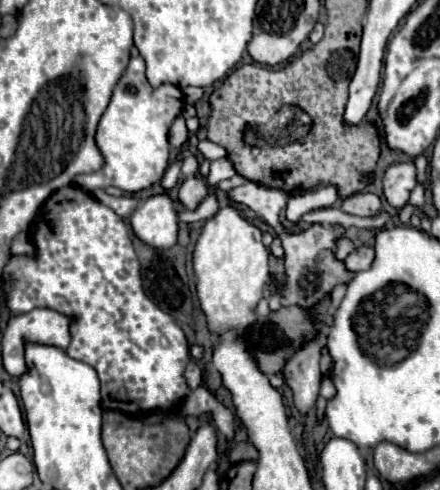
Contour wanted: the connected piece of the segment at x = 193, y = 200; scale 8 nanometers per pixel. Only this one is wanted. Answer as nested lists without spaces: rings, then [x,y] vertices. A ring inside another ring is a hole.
[[[185,177],[181,187],[179,187],[179,201],[181,201],[181,205],[185,209],[193,211],[201,203],[201,197],[207,195],[207,189],[209,189],[209,185],[205,181],[195,181],[193,177]],[[199,185],[201,185],[201,191],[199,191]]]

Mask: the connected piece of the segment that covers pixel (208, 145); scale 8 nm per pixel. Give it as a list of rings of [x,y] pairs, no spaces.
[[[207,139],[199,141],[197,147],[195,147],[195,151],[201,153],[201,155],[203,155],[205,159],[209,159],[209,161],[215,161],[215,159],[221,159],[221,157],[227,155],[227,151],[225,151],[223,147],[219,147],[219,145],[215,145],[215,143],[207,141]]]

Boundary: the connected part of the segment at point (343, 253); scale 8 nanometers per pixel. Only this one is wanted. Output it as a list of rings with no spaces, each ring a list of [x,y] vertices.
[[[341,237],[341,239],[337,241],[337,251],[335,251],[335,257],[337,257],[337,259],[345,259],[351,251],[355,251],[353,241],[349,241],[349,239]]]

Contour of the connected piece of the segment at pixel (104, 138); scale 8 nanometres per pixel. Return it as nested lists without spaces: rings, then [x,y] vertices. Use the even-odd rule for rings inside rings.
[[[133,57],[97,125],[95,143],[103,157],[103,167],[95,173],[77,175],[73,183],[85,191],[105,189],[113,185],[125,193],[137,193],[161,181],[169,165],[167,133],[173,119],[183,111],[183,105],[185,97],[179,87],[165,83],[153,89],[145,77],[145,61],[141,57]]]

